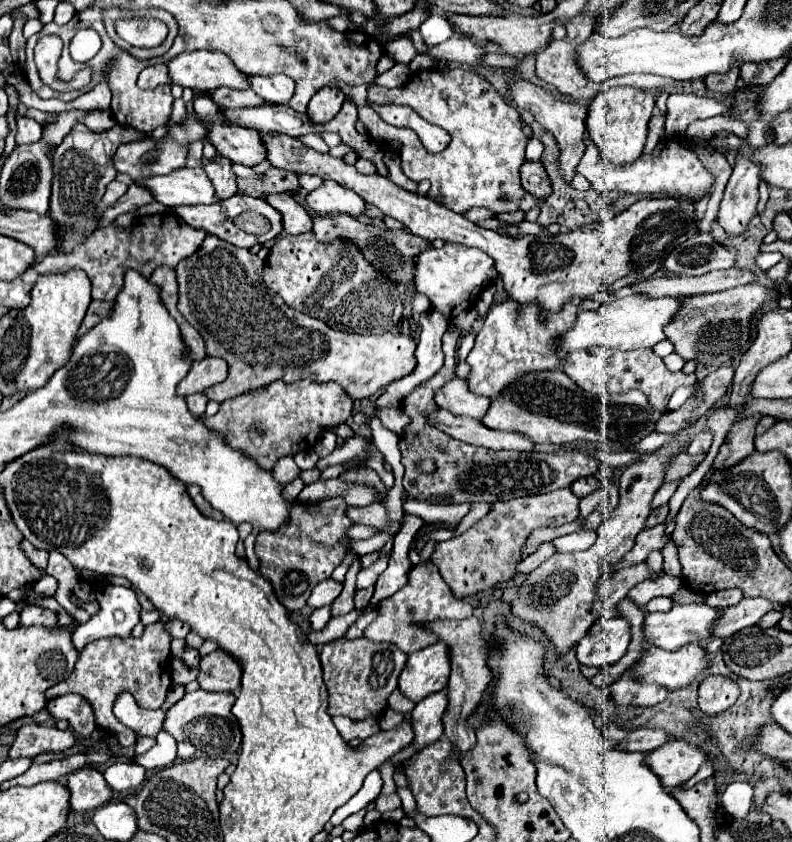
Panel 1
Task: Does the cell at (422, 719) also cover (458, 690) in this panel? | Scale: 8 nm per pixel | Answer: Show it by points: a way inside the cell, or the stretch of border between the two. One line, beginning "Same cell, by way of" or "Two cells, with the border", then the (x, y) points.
Two cells, with the border (442, 739), (442, 715), (444, 714), (446, 707), (448, 706), (447, 689)

